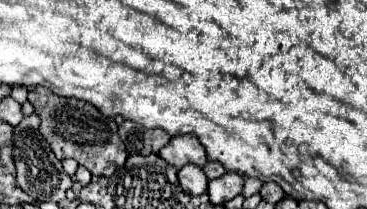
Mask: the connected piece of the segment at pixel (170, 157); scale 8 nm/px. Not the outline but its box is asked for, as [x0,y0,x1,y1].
[158,134,206,170]

